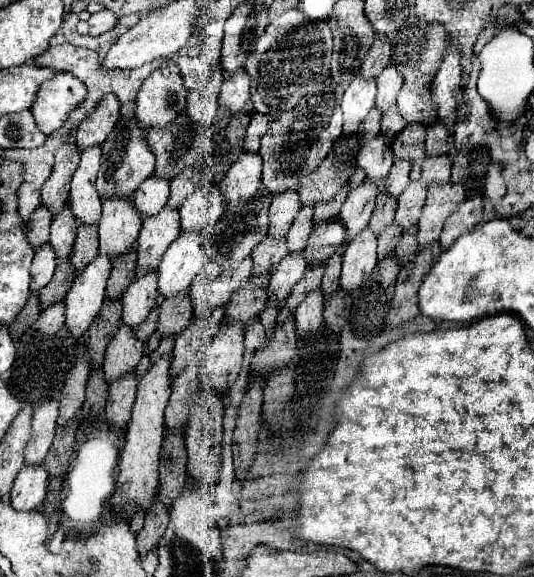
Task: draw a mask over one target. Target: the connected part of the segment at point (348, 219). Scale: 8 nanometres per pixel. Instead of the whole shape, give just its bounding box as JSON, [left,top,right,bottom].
[340,179,380,243]

